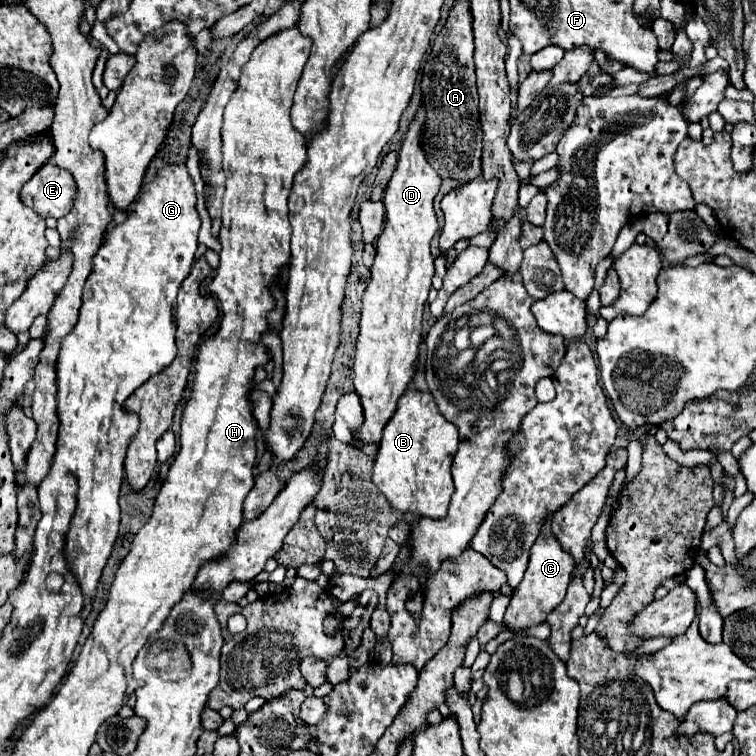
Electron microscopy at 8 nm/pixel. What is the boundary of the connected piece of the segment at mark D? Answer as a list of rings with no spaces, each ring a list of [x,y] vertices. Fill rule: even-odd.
[[[421,107],[411,121],[407,135],[403,137],[399,163],[385,191],[383,203],[387,209],[387,221],[377,239],[377,257],[371,267],[371,281],[363,295],[361,333],[357,337],[353,381],[365,411],[365,423],[355,435],[367,443],[381,441],[381,431],[395,413],[397,399],[403,395],[405,387],[415,375],[423,309],[431,289],[431,277],[435,273],[429,241],[439,229],[433,199],[439,191],[441,177],[427,163],[425,153],[421,151],[419,137],[423,123],[425,111]]]

